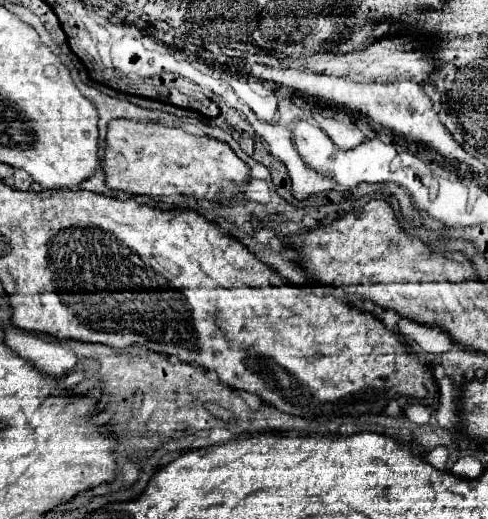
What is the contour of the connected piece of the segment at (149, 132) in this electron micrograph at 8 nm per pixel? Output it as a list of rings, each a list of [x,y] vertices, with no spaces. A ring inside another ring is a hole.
[[[116,119],[108,127],[106,143],[102,167],[106,185],[114,193],[128,191],[132,195],[150,197],[184,195],[222,203],[242,193],[242,185],[250,179],[250,169],[226,143],[212,137],[196,137],[178,127]]]

